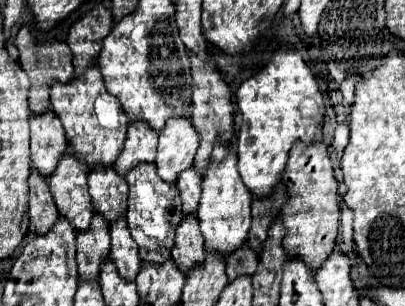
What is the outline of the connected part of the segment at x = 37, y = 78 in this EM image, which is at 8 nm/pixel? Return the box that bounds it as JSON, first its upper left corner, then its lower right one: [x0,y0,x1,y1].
[16,26,72,114]

